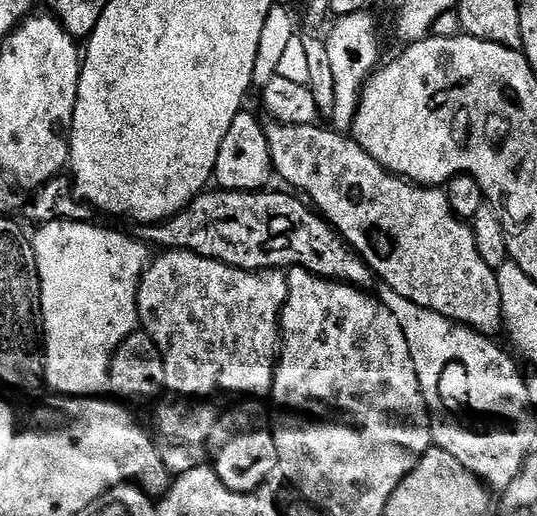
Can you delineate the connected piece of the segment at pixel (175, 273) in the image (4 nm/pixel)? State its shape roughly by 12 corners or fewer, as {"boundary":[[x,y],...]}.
{"boundary":[[167,249],[139,280],[165,361],[155,423],[207,442],[222,395],[266,396],[282,270]]}

